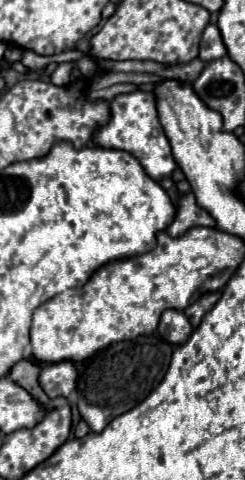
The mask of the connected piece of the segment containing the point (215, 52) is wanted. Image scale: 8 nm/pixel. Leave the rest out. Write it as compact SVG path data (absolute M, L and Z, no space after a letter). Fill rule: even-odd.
M209 24L203 32L203 38L201 38L201 52L199 52L199 58L203 62L211 62L211 60L217 60L221 56L227 54L227 48L221 40L221 32L217 26Z

